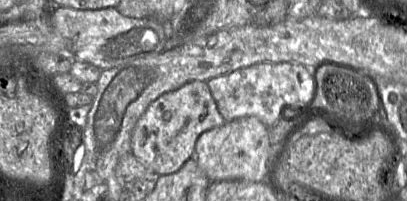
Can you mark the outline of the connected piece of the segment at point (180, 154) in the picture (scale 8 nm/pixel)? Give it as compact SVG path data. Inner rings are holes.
M194 80L162 94L148 106L132 131L131 152L151 172L171 174L193 157L196 141L203 132L225 122L207 82Z

